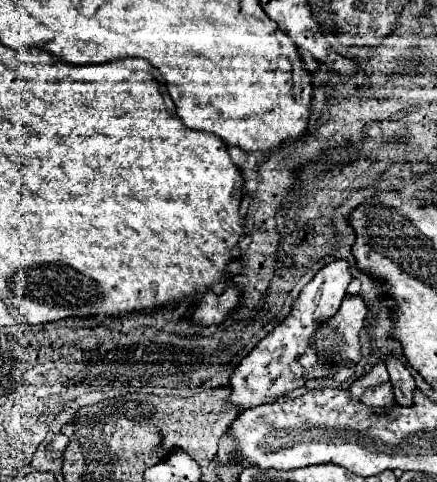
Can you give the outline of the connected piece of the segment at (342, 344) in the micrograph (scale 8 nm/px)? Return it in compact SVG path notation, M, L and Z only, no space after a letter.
M359 295L345 297L337 315L331 317L315 335L313 345L321 347L327 357L335 359L361 359L359 333L363 327L363 319L367 315L367 307Z

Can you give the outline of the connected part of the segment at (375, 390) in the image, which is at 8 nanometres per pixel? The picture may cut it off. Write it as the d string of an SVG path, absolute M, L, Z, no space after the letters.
M381 383L381 385L367 387L361 395L361 401L369 407L391 407L391 405L395 405L391 383Z

